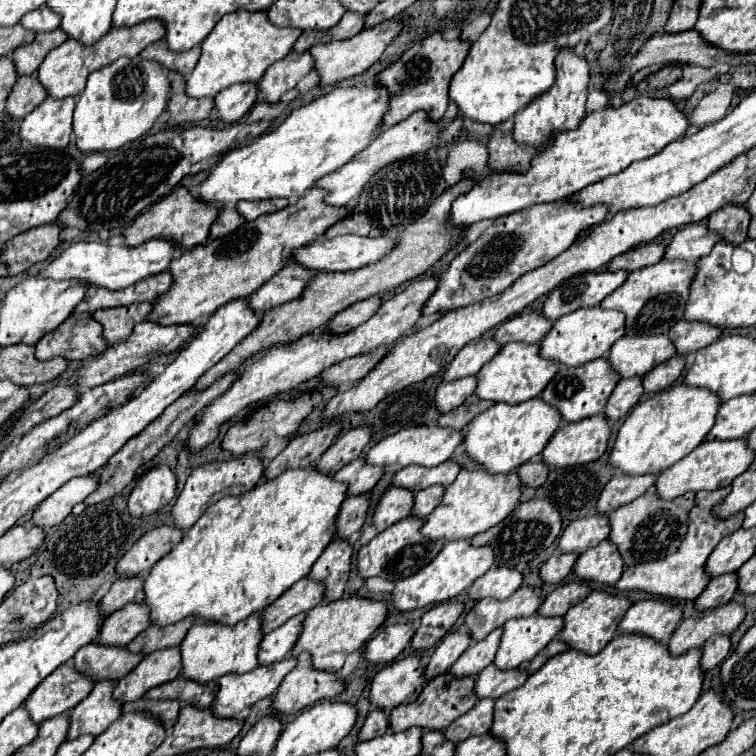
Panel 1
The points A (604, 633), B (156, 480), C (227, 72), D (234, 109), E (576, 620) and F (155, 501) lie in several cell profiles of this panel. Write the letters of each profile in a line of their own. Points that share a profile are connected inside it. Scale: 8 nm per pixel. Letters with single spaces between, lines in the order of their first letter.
A E
B F
C
D

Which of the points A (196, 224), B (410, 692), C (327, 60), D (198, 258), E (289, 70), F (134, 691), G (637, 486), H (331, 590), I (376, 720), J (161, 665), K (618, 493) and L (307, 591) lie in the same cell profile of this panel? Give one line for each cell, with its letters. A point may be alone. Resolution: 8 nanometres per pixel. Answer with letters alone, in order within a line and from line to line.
A
B
C
D
E
F J
G K
H
I
L

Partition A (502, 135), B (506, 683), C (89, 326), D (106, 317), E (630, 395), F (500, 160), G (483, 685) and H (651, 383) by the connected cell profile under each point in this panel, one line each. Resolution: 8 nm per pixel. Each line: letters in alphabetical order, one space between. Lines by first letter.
A F
B G
C
D
E
H

